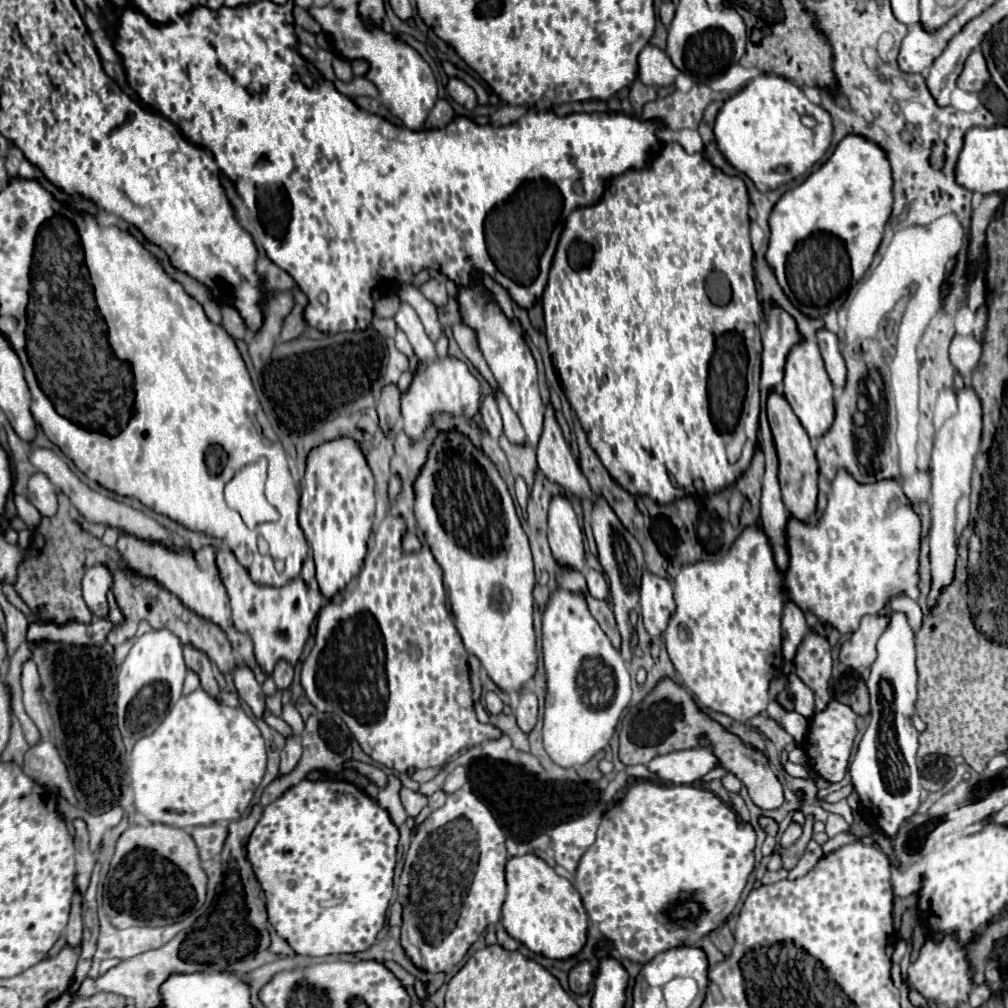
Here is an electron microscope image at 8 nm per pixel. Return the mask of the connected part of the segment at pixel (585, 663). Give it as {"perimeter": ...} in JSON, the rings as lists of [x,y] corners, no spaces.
{"perimeter":[[[558,589],[544,611],[542,651],[548,675],[542,729],[544,749],[564,769],[584,765],[610,743],[620,715],[632,697],[630,673],[620,651],[612,647],[606,633],[590,615],[584,595],[566,589]]]}

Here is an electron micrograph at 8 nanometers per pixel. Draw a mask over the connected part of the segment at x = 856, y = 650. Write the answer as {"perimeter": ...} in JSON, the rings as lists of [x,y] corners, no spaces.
{"perimeter":[[[864,615],[860,627],[840,649],[840,663],[848,667],[870,667],[876,657],[876,643],[880,635],[888,629],[890,615]]]}

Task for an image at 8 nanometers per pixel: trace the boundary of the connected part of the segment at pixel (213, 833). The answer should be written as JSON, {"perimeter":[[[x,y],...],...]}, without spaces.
{"perimeter":[[[208,825],[208,827],[194,827],[192,829],[192,837],[198,845],[200,851],[200,859],[208,861],[214,855],[220,853],[224,839],[226,839],[226,827],[222,825]]]}

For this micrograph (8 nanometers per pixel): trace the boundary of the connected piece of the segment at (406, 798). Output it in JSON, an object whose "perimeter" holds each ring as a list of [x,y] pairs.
{"perimeter":[[[406,787],[400,789],[400,799],[402,799],[402,805],[404,805],[406,813],[414,819],[414,817],[418,815],[418,811],[420,811],[420,807],[422,807],[424,801],[418,799],[418,793],[412,793],[412,791],[406,789]]]}

